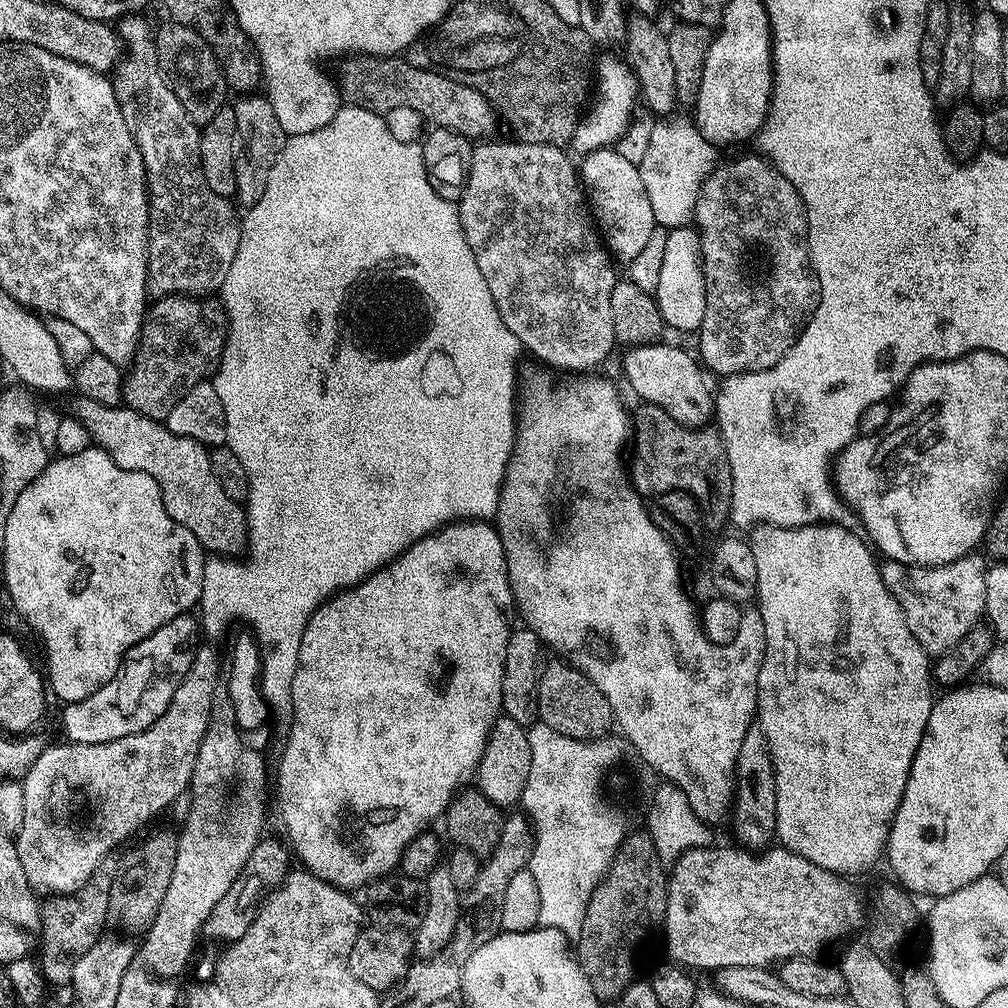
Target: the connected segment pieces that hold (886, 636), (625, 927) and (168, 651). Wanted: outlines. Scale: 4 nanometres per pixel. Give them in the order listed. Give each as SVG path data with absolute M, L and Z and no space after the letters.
M821 523L808 524L805 528L758 526L753 530L755 531L752 536L750 535L750 543L754 550L754 562L758 562L755 599L760 600L758 609L765 623L765 656L762 658L761 672L758 674L755 719L770 746L772 755L776 787L776 836L783 847L814 862L814 866L822 866L826 870L841 874L864 872L879 856L881 859L885 855L888 847L888 829L902 802L902 794L910 778L910 766L922 742L926 722L930 722L930 710L934 703L934 676L930 671L930 656L924 651L918 638L910 634L910 626L906 626L906 618L898 602L882 582L878 560L872 557L873 549L861 537L850 534L850 530L839 528L836 524Z
M647 831L625 835L607 874L590 898L590 906L586 906L582 934L574 942L574 959L601 1002L615 1002L637 979L636 951L648 932L648 919L663 909L667 899L666 868Z
M185 614L158 626L154 634L150 634L142 642L138 642L124 656L116 677L106 686L102 686L90 698L79 700L76 704L64 704L64 732L73 744L101 744L114 742L118 738L126 738L130 734L138 734L152 725L170 706L170 698L174 698L174 690L183 682L185 674L194 662L194 654L202 644L202 629L195 615Z

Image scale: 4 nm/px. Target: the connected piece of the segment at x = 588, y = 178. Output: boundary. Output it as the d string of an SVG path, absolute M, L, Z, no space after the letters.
M615 147L599 148L587 153L579 161L578 175L586 193L586 203L592 213L592 219L609 251L617 261L630 262L646 248L646 242L658 230L654 210L650 206L650 198L646 198L646 186L642 186L642 174L634 162L622 158Z

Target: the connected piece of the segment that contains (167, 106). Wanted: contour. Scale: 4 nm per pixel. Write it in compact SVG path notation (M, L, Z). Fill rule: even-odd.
M127 14L121 16L118 21L118 40L122 45L122 55L116 62L114 71L111 73L112 89L118 98L118 106L122 110L122 118L126 118L126 126L130 130L130 134L136 139L138 150L142 154L142 162L144 163L144 181L148 187L148 288L147 295L152 298L162 296L195 296L197 298L208 298L213 294L219 293L226 282L226 274L230 274L230 262L234 262L234 258L238 254L238 242L240 241L240 222L241 217L236 216L236 212L232 209L233 201L227 196L219 196L214 194L214 190L210 190L210 186L206 186L206 178L202 174L202 166L200 165L200 128L186 114L186 110L182 106L182 102L178 102L178 98L174 94L174 90L168 84L164 71L158 66L158 50L156 49L156 38L154 35L153 25L148 25L140 14Z

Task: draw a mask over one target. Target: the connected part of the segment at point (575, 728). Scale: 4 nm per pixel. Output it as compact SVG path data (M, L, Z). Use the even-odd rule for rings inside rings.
M556 658L553 661L553 664L545 663L540 669L540 681L536 691L536 711L539 719L546 726L572 739L596 740L609 735L614 721L610 702L606 702L602 690L598 690L598 686L590 682L590 678L583 676L563 659Z

